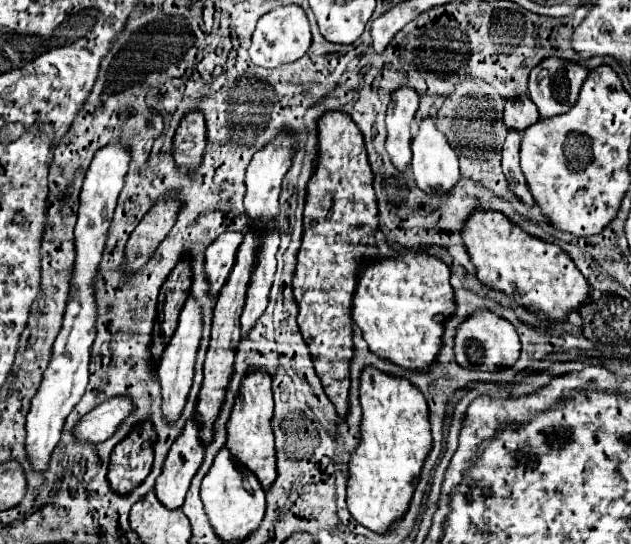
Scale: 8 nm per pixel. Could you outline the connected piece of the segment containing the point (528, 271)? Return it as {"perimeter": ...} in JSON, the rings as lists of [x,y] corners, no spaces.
{"perimeter":[[[477,209],[473,217],[467,217],[467,223],[463,223],[461,237],[475,265],[477,279],[493,289],[515,295],[515,299],[535,311],[539,319],[565,321],[567,313],[583,305],[589,297],[587,279],[559,245],[527,233],[499,211]]]}

